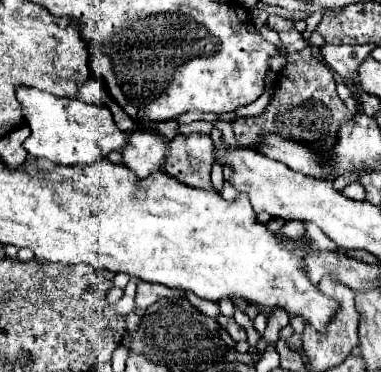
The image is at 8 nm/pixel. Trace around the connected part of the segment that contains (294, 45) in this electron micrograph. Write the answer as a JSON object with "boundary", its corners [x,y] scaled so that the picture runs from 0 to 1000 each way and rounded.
{"boundary":[[[706,43],[701,70],[717,75],[743,124],[753,129],[753,177],[732,194],[722,220],[722,247],[706,274],[706,285],[659,317],[622,317],[612,328],[617,371],[633,392],[664,392],[675,382],[675,366],[690,360],[738,360],[748,371],[785,371],[785,376],[843,376],[843,333],[864,355],[885,355],[900,328],[927,317],[927,301],[900,280],[900,269],[879,247],[879,199],[843,167],[827,129],[795,113],[795,97],[780,86],[774,65],[738,48],[738,43]]]}

